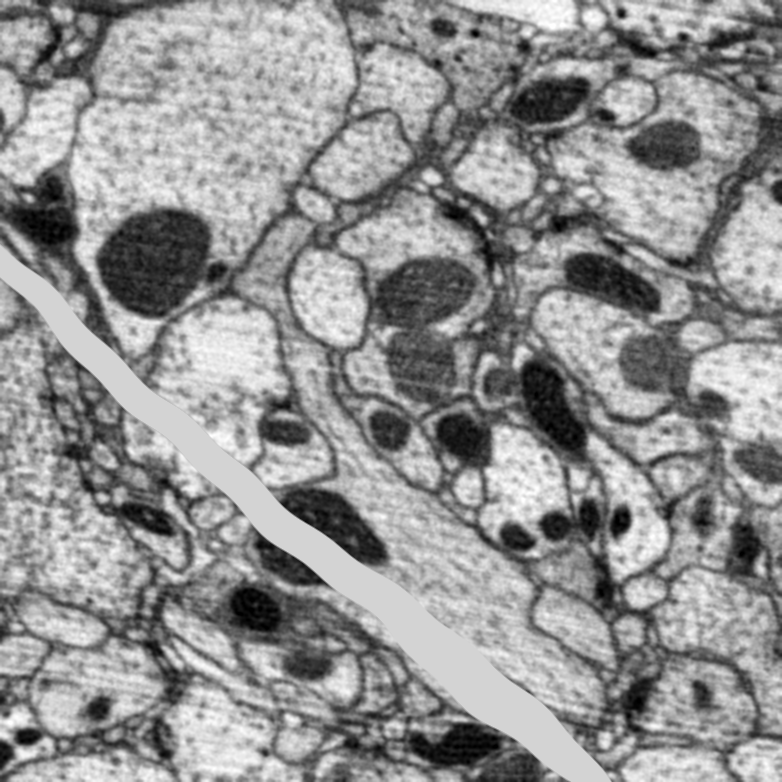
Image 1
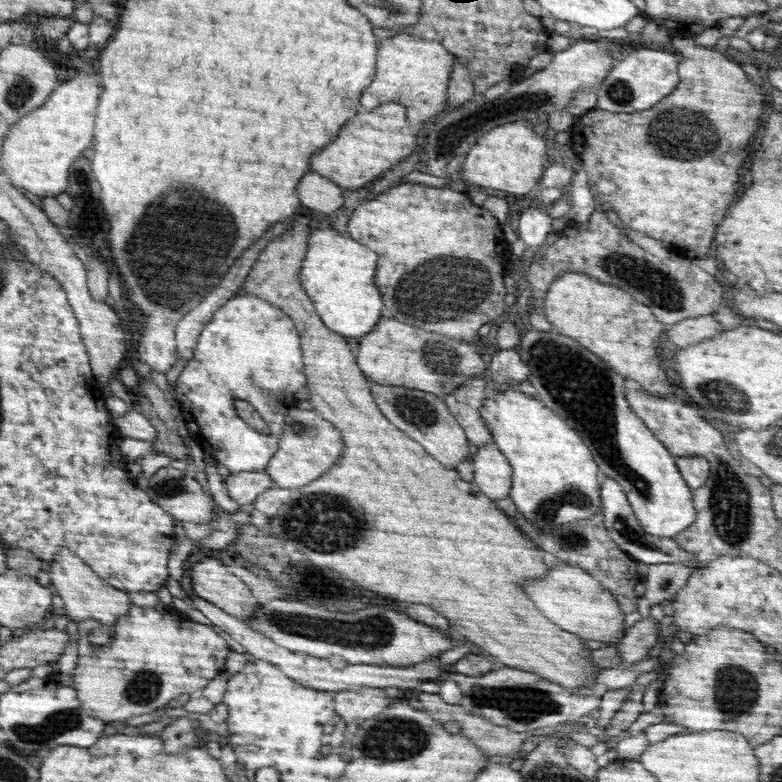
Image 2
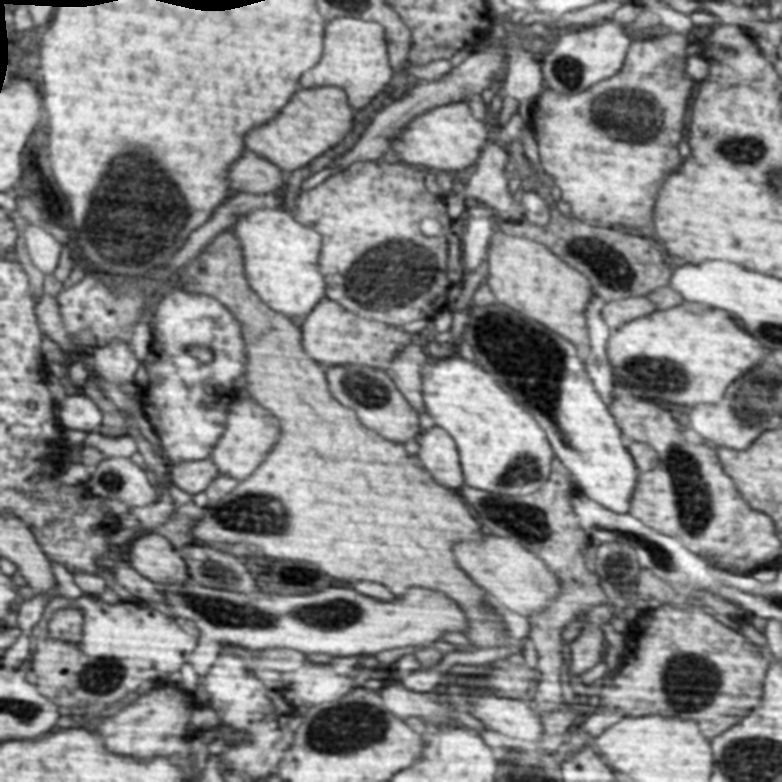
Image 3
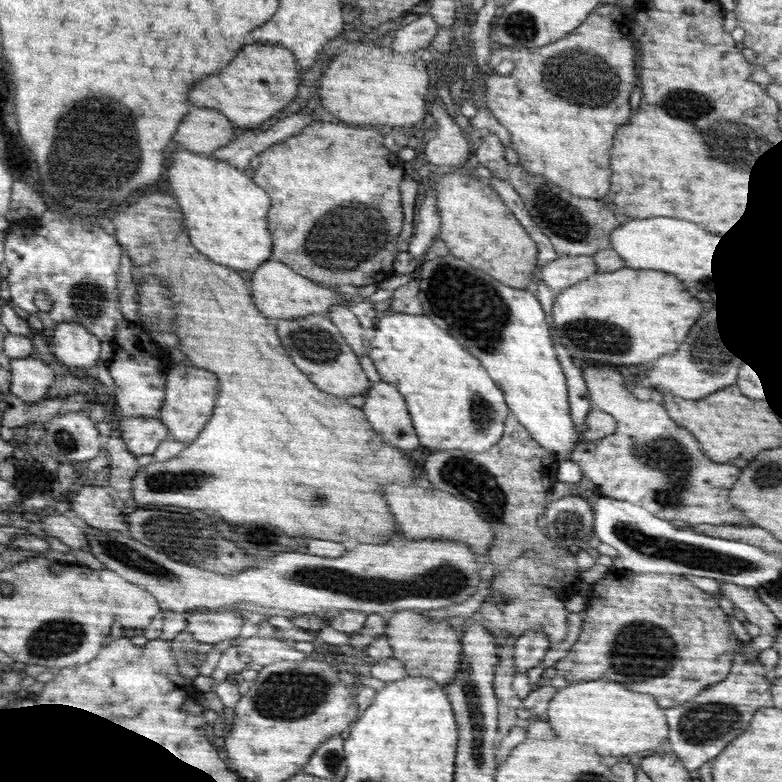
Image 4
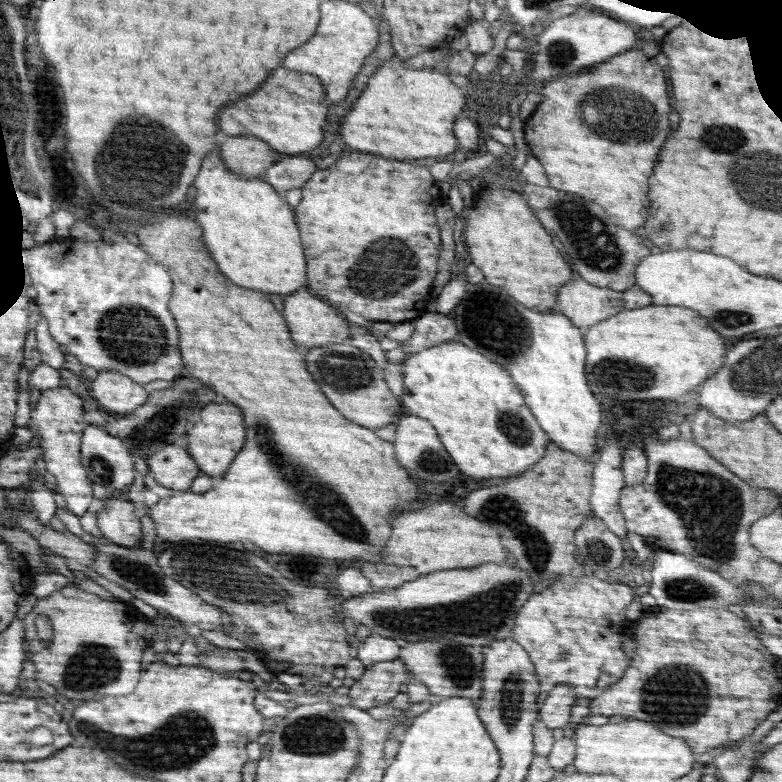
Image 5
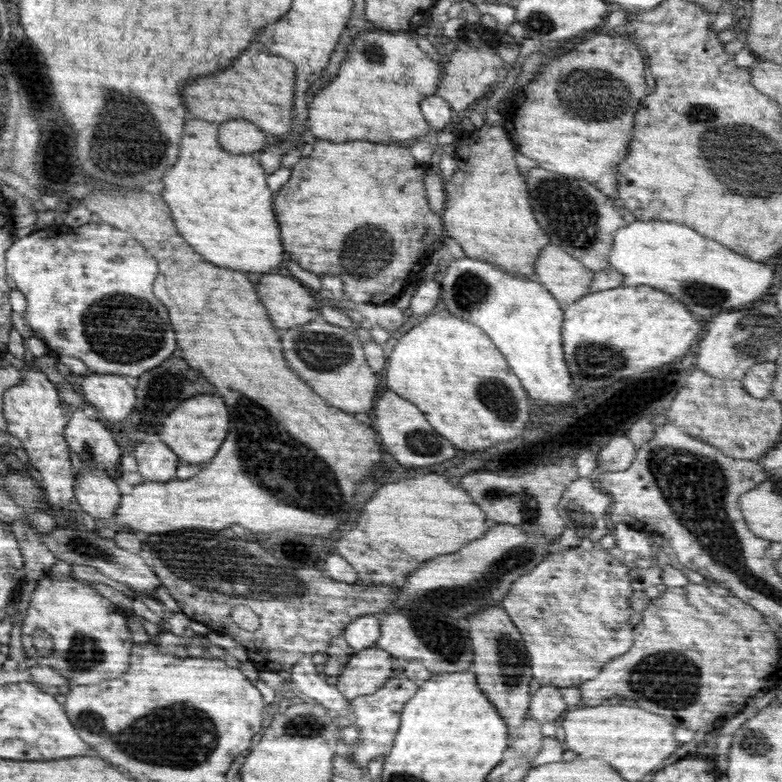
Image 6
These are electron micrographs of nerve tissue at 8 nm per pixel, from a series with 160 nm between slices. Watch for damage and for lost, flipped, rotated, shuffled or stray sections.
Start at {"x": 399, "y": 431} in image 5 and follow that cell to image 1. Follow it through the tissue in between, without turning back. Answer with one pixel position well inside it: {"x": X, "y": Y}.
{"x": 468, "y": 487}

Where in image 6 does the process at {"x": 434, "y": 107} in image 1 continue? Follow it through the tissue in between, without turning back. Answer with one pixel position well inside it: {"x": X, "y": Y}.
{"x": 309, "y": 37}

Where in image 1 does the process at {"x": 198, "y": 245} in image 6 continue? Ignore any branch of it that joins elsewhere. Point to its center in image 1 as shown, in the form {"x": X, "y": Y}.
{"x": 327, "y": 292}

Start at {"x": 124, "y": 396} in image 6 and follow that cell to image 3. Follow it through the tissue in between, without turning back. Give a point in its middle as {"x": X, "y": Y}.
{"x": 117, "y": 363}

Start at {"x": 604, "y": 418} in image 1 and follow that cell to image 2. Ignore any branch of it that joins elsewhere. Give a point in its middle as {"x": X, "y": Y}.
{"x": 735, "y": 517}

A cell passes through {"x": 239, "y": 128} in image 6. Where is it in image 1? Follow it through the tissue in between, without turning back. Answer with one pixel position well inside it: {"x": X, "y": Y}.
{"x": 322, "y": 210}

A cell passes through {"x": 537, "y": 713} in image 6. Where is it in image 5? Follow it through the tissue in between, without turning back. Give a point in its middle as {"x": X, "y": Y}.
{"x": 555, "y": 713}

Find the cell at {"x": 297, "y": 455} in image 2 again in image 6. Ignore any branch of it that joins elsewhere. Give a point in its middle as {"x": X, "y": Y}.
{"x": 198, "y": 428}

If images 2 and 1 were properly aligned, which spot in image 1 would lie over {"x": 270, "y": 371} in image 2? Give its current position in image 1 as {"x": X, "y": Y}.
{"x": 245, "y": 372}

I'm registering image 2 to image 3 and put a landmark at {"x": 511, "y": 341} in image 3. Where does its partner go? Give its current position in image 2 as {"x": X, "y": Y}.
{"x": 557, "y": 357}

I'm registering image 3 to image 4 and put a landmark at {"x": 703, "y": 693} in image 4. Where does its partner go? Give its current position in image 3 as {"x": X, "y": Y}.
{"x": 743, "y": 730}

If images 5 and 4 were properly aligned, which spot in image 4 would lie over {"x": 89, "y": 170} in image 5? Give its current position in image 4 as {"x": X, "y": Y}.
{"x": 47, "y": 135}

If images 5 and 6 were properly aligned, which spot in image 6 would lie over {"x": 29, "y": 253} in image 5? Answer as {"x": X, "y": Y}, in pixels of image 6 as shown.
{"x": 15, "y": 248}

